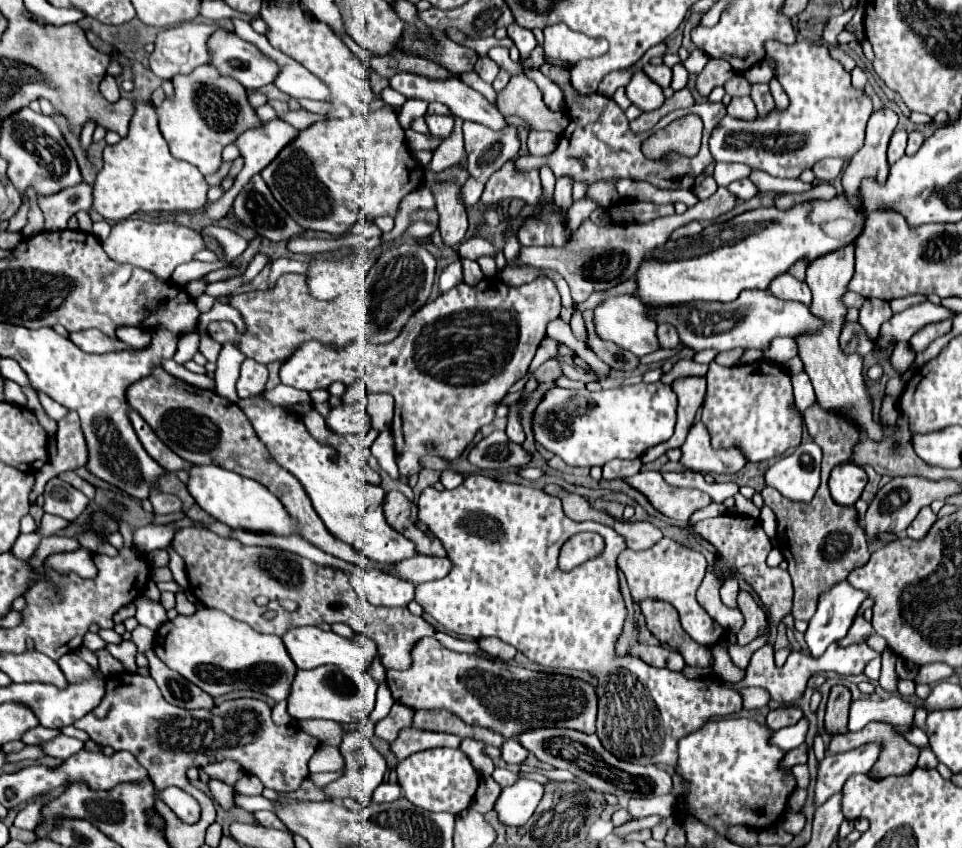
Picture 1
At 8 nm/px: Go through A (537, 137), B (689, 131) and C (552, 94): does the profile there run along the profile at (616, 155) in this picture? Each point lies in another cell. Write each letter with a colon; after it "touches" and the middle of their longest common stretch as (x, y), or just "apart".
A: touches (549, 153)
B: touches (675, 151)
C: touches (557, 86)

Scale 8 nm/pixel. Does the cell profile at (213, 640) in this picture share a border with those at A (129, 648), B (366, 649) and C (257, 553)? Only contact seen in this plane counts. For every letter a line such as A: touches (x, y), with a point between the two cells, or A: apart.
A: apart
B: touches (289, 654)
C: touches (242, 621)

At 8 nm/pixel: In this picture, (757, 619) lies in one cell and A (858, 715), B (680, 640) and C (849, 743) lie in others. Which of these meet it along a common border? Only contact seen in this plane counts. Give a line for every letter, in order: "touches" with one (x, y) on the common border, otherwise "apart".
A: apart
B: apart
C: apart

